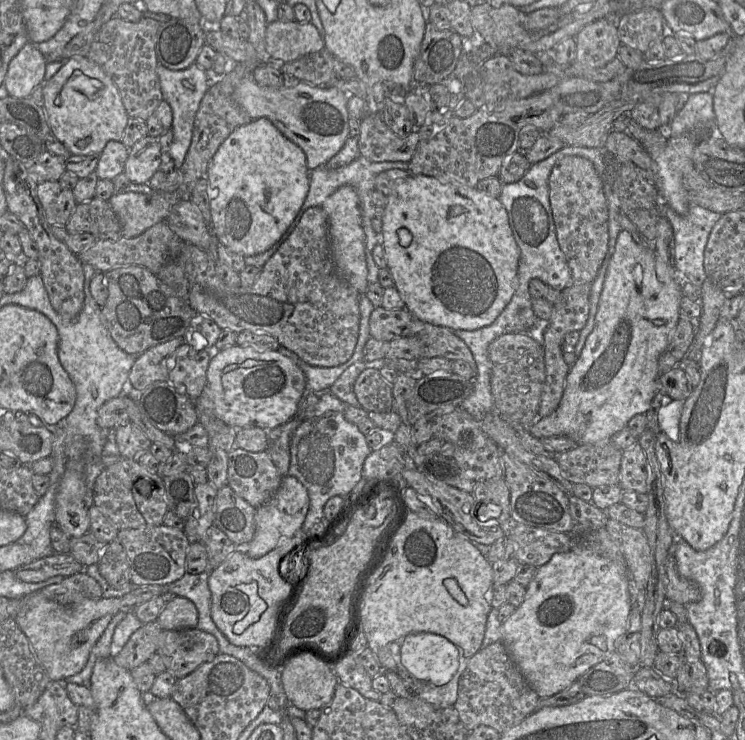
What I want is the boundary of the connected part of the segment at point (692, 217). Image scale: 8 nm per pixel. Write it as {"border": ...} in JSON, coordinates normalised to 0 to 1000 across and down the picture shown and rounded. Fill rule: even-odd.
{"border":[[[885,261],[882,266],[882,281],[885,292],[894,293],[901,301],[905,318],[905,353],[913,377],[921,377],[921,365],[925,361],[932,365],[945,365],[945,339],[953,314],[969,289],[957,286],[936,277],[928,277],[919,291],[909,289],[899,278],[890,273]]]}

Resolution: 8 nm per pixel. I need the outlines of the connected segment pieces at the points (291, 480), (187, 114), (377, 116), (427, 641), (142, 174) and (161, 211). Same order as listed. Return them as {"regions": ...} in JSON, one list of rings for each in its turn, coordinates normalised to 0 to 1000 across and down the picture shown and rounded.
{"regions":[[[[395,643],[379,646],[374,661],[356,681],[345,686],[342,719],[338,730],[326,739],[326,745],[340,754],[349,754],[369,742],[379,728],[392,727],[405,715],[416,684],[416,673],[409,657]]],[[[212,85],[209,97],[213,104],[219,135],[228,142],[232,154],[232,189],[224,207],[230,211],[234,226],[242,228],[256,195],[260,162],[268,138],[282,118],[283,109],[291,105],[286,104],[263,85],[259,85],[247,95],[230,95]]],[[[495,153],[485,162],[482,205],[495,218],[549,220],[562,192],[561,176],[537,186],[517,168],[510,153]]],[[[583,855],[546,858],[537,872],[538,896],[558,916],[585,927],[600,924],[616,899],[616,876]]],[[[196,182],[173,200],[166,232],[176,247],[197,249],[216,215],[213,186]]],[[[207,258],[203,264],[188,259],[153,261],[145,273],[161,297],[164,319],[177,322],[221,299],[231,278],[242,270],[242,262],[236,258]]]]}

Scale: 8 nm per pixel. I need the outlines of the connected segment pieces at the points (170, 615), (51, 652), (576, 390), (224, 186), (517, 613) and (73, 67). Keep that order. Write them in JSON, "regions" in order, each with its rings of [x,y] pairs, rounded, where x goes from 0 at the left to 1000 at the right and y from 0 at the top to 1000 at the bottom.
{"regions":[[[[236,805],[221,818],[211,839],[219,851],[262,849],[266,842],[266,826],[259,814]]],[[[197,791],[180,793],[162,807],[113,809],[97,818],[82,818],[48,799],[28,809],[28,823],[20,839],[35,858],[50,892],[67,919],[79,922],[106,909],[114,901],[123,874],[157,828],[177,826],[180,820],[219,803],[221,795],[216,791]]],[[[834,311],[815,361],[797,443],[779,481],[765,496],[752,546],[740,561],[721,565],[709,584],[721,593],[756,588],[766,592],[773,601],[796,600],[817,596],[824,585],[842,577],[851,561],[866,559],[885,527],[883,485],[911,434],[915,400],[913,380],[890,382],[883,377],[877,332],[858,331],[844,312]]],[[[340,161],[317,173],[294,197],[278,231],[283,309],[287,318],[309,338],[328,347],[362,336],[403,285],[415,258],[415,235],[408,204],[380,182],[361,161]]],[[[765,743],[757,747],[748,747],[744,749],[733,762],[721,768],[717,781],[706,793],[706,803],[702,815],[698,820],[693,822],[683,836],[674,843],[674,868],[677,869],[689,895],[713,930],[725,943],[736,943],[766,927],[766,924],[774,920],[792,903],[805,896],[815,886],[827,880],[827,866],[842,850],[847,823],[844,773],[840,761],[830,761],[791,745]]],[[[99,76],[86,81],[74,101],[58,111],[56,119],[63,166],[97,209],[134,208],[148,189],[164,189],[173,157],[160,122],[149,104],[118,77]]]]}

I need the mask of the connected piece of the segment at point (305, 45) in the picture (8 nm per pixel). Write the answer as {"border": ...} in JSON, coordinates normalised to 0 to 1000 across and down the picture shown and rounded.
{"border":[[[370,27],[357,38],[357,69],[372,85],[396,82],[436,64],[426,38],[416,30]]]}

